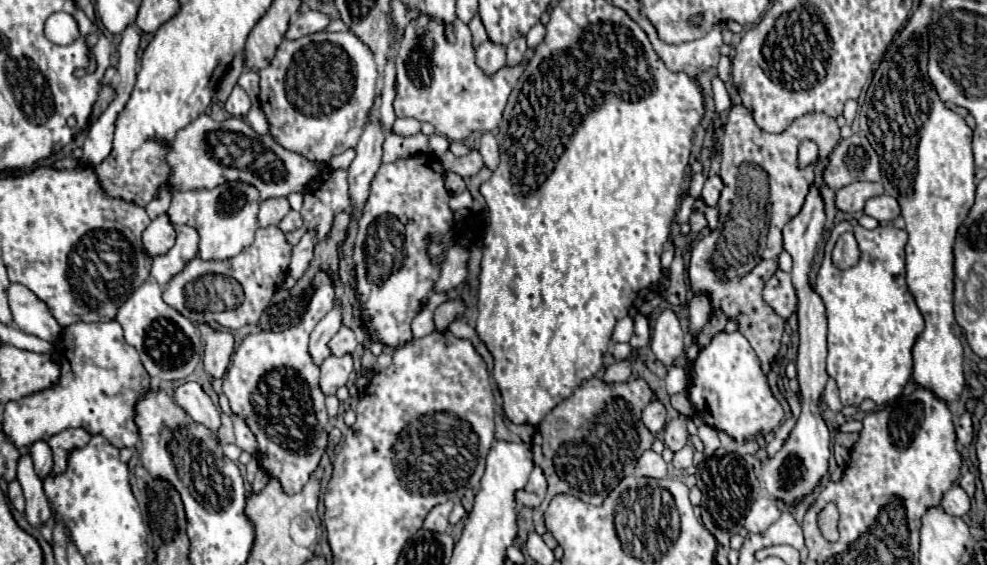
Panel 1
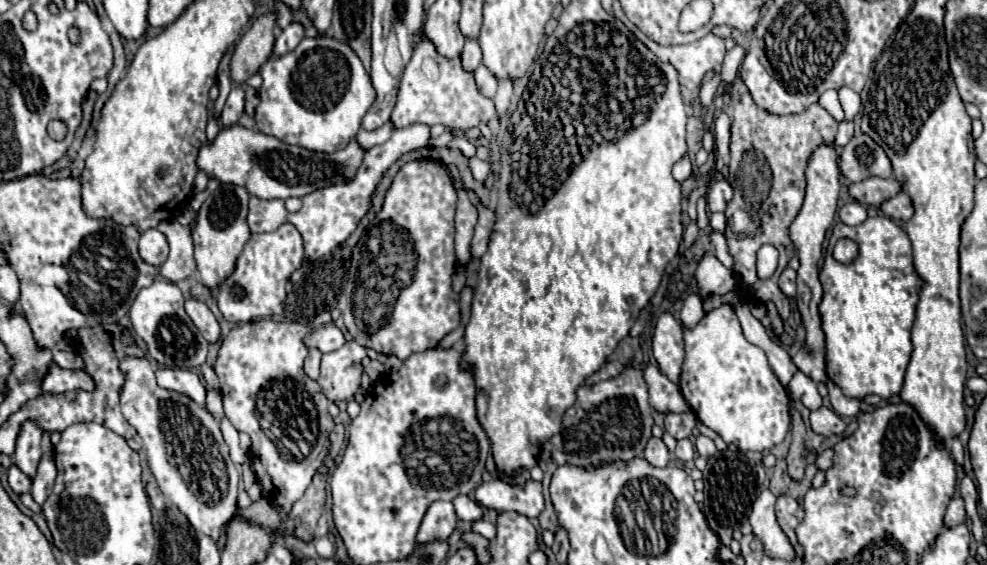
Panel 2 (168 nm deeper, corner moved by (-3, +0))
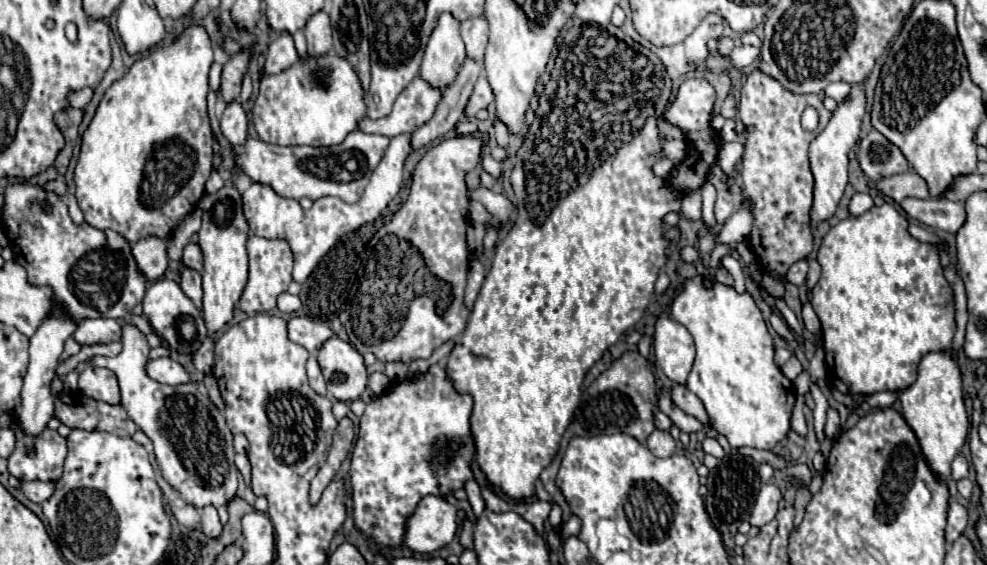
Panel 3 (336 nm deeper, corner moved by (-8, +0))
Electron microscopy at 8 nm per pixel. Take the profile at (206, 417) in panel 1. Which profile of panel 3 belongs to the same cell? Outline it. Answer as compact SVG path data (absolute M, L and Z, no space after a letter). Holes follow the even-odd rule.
M159 357L147 363L147 375L165 385L191 383L191 373L171 357Z

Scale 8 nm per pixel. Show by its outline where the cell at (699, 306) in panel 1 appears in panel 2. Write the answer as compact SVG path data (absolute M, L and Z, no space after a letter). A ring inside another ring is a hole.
M704 253L704 257L700 259L696 279L700 297L724 295L736 287L732 273L726 267L722 267L722 263L712 253Z

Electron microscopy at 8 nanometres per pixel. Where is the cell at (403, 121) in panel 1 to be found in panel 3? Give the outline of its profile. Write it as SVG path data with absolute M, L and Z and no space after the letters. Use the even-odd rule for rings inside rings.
M397 135L391 139L381 163L371 175L369 185L365 187L365 193L357 203L345 203L343 199L337 197L321 197L313 203L311 209L303 209L297 201L279 197L271 187L253 183L245 193L243 193L243 211L245 219L251 227L251 233L267 239L285 239L291 245L291 251L295 255L295 267L293 267L293 279L297 283L303 283L311 271L317 267L321 257L337 243L339 237L357 231L365 223L371 223L379 217L379 213L387 207L387 203L399 193L401 189L401 171L403 171L403 161L411 153L411 143L409 135Z

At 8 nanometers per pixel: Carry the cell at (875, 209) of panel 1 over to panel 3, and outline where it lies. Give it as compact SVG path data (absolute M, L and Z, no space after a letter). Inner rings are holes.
M903 199L901 209L919 223L947 233L955 233L965 221L963 205L949 199Z

